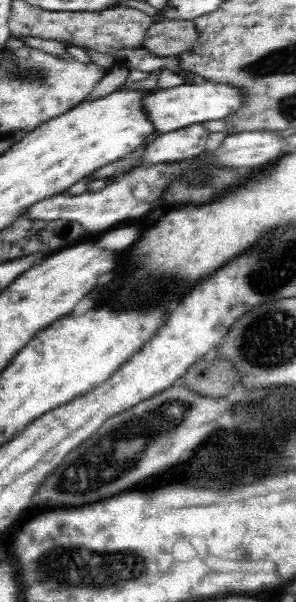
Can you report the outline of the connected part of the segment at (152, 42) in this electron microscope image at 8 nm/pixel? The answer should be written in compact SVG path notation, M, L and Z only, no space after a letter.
M164 18L146 31L142 48L156 57L176 57L195 45L197 34L193 21Z

